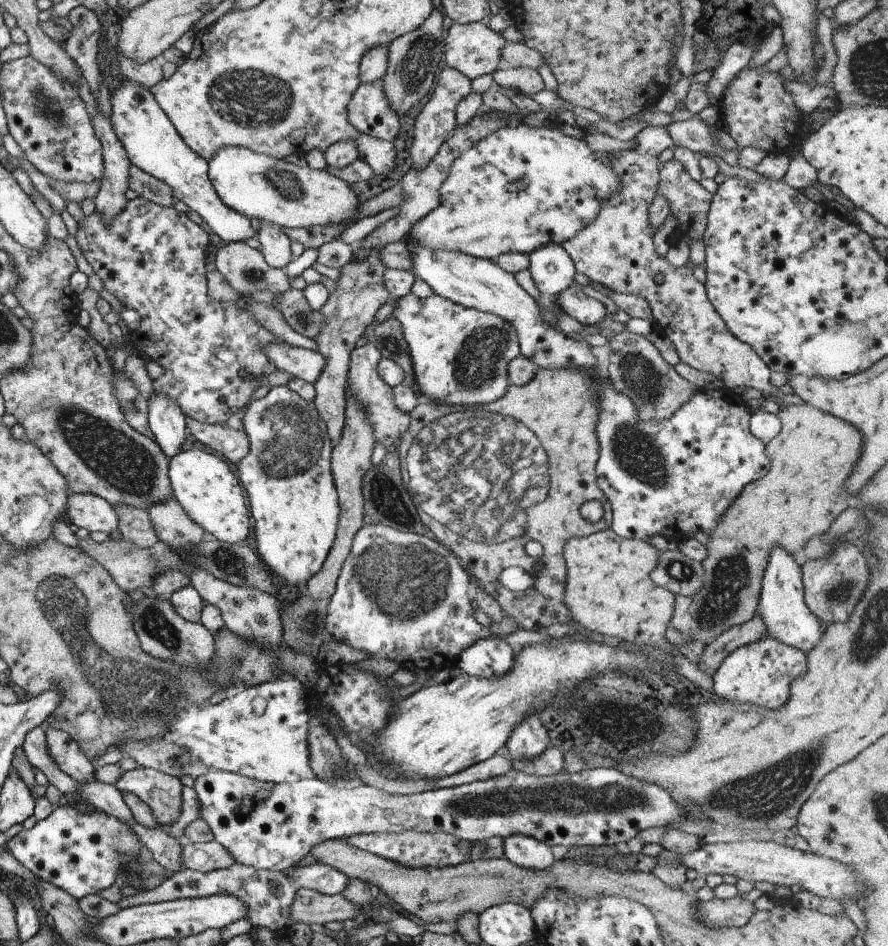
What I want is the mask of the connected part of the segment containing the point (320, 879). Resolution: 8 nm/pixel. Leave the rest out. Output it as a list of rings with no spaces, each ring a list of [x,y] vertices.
[[[319,861],[295,869],[288,877],[297,889],[313,889],[324,895],[341,894],[349,884],[349,879],[342,872]]]

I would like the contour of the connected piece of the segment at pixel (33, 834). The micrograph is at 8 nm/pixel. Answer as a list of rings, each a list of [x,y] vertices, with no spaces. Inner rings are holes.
[[[64,795],[58,808],[31,829],[23,829],[7,842],[6,849],[42,881],[52,884],[78,900],[110,888],[125,865],[146,856],[144,844],[118,818],[99,809],[81,811],[79,802]]]

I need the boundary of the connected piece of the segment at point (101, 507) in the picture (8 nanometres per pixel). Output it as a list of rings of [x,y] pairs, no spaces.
[[[72,493],[68,498],[67,522],[74,529],[85,528],[90,533],[119,530],[119,517],[104,498],[89,493]]]

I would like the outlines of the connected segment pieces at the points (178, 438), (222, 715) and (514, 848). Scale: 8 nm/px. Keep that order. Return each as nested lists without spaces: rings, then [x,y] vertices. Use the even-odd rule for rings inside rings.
[[[154,392],[147,400],[148,423],[153,440],[166,457],[179,454],[188,433],[187,417],[177,403],[166,394]]]
[[[290,677],[248,685],[220,704],[184,707],[164,740],[196,756],[208,769],[235,773],[266,783],[291,784],[316,778],[307,749],[307,691]]]
[[[511,835],[504,840],[505,858],[518,867],[530,871],[546,871],[554,865],[554,856],[545,843],[523,835]]]

